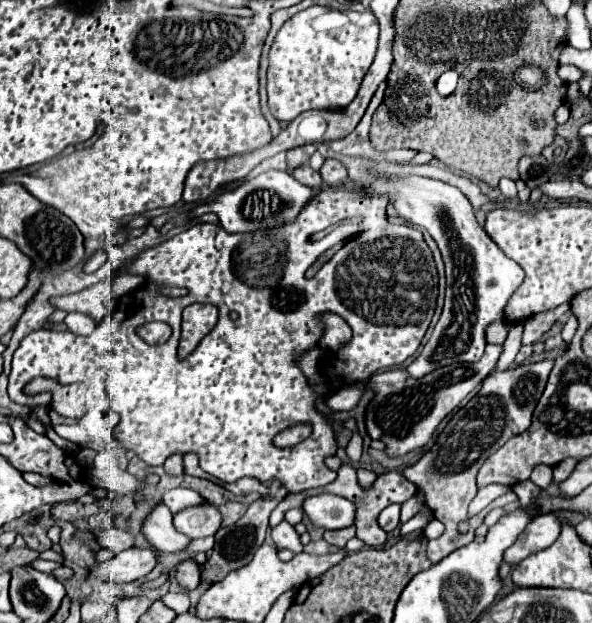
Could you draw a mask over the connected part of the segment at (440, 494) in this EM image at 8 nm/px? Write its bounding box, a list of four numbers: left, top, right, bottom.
[402,361,552,563]

